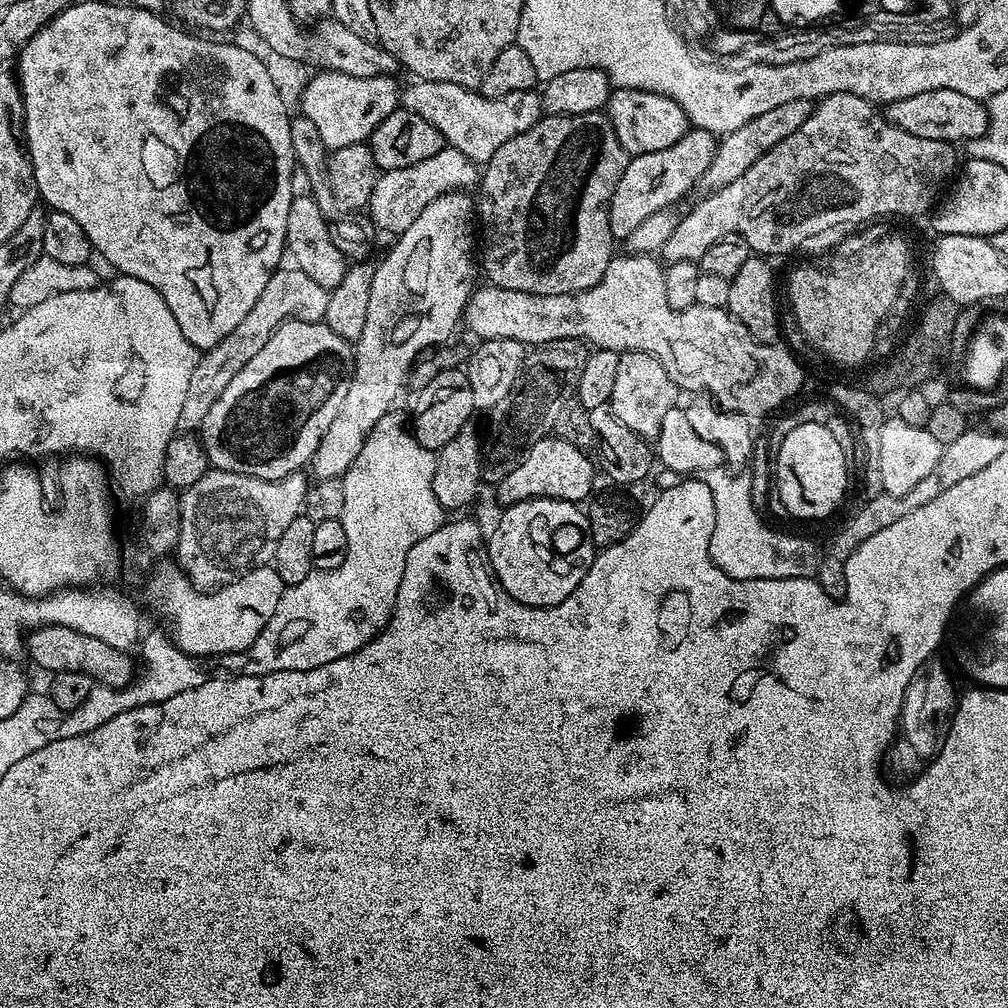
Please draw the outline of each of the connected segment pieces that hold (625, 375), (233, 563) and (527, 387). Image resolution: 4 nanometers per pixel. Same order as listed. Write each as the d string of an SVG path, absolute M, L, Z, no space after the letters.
M626 352L621 355L610 407L622 426L630 426L630 430L634 430L634 434L644 440L655 441L662 430L665 414L677 407L676 395L676 383L672 381L670 374L666 374L666 370L662 370L662 362L658 362L658 358L645 352Z
M209 470L202 478L198 478L198 482L194 482L194 486L183 489L180 497L180 527L176 533L174 556L180 567L184 569L184 573L188 576L188 579L191 580L192 585L201 590L215 590L224 587L225 584L231 584L235 577L243 576L244 573L249 572L251 568L262 568L271 565L272 559L274 558L274 550L278 550L278 538L282 538L286 526L290 526L290 522L294 522L294 518L301 515L304 500L308 496L310 480L307 475L305 475L306 477L304 477L304 475L305 473L303 471L299 471L290 474L286 478L263 480L262 478L254 478L246 474Z
M551 340L545 344L537 344L531 350L525 351L522 370L518 378L514 378L514 386L510 386L510 394L498 402L487 413L488 429L483 429L480 446L480 474L489 485L499 484L514 466L524 461L525 453L538 442L552 436L552 427L566 401L573 399L578 378L582 378L582 366L586 366L586 358L590 351L589 345L583 340Z

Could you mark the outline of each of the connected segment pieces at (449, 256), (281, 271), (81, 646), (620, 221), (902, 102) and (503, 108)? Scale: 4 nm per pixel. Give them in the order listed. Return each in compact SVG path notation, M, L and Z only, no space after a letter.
M457 190L454 192L444 192L438 198L434 198L434 202L430 202L426 206L426 210L422 210L422 214L418 214L418 218L414 218L414 222L410 222L410 226L405 232L399 233L395 237L396 245L389 250L384 256L384 261L376 264L376 273L374 274L374 282L370 286L370 307L366 310L366 326L362 326L362 338L354 341L354 359L352 362L352 377L350 378L350 390L346 390L346 399L342 401L342 407L338 410L338 415L334 418L334 422L330 422L326 434L322 434L322 442L318 442L318 450L316 455L310 461L311 475L317 481L322 480L339 480L344 473L350 470L350 466L354 462L354 458L358 458L362 446L366 442L366 438L370 434L370 430L374 426L378 426L378 418L382 418L388 412L393 411L396 395L400 392L400 387L406 384L409 379L412 365L417 359L423 357L433 346L444 346L448 339L452 336L456 324L461 323L464 307L466 302L472 297L474 285L477 283L476 272L478 276L478 260L472 257L472 224L474 228L474 200L468 197L465 191Z
M281 266L276 273L266 282L266 290L258 297L258 302L250 309L250 314L218 342L218 346L207 349L197 359L194 366L194 374L190 374L190 386L186 389L186 399L182 401L182 414L178 414L178 429L181 433L195 433L202 426L206 414L210 414L210 406L218 402L218 394L230 386L230 378L270 342L270 338L280 329L280 325L287 320L301 320L302 322L323 321L326 314L326 304L328 302L329 289L318 286L310 274L306 274L295 266Z
M45 623L42 628L36 628L26 636L26 656L29 656L40 668L45 668L48 674L78 670L78 674L86 674L98 684L111 688L125 688L137 675L138 664L128 657L129 653L122 648L106 646L102 638L88 632L75 632L68 628L67 623Z
M689 127L678 142L666 146L666 150L654 150L654 154L642 154L629 159L622 178L612 195L612 204L608 207L610 234L617 241L627 241L628 235L650 214L663 208L669 209L675 200L680 200L693 187L699 185L706 174L706 166L714 162L717 137L704 128Z
M926 90L910 98L898 98L886 106L886 119L906 130L906 134L945 142L967 142L986 134L988 129L987 107L974 98L966 98L966 94L958 94L958 90Z
M419 78L411 81L413 84L409 88L405 87L400 94L400 103L405 108L409 108L414 114L426 118L434 130L442 134L445 143L460 153L465 154L477 164L485 164L493 157L494 151L508 142L510 138L524 133L530 126L537 123L543 116L543 97L539 91L514 91L502 99L488 99L481 95L479 91L462 86L457 83L438 82L437 80L421 80Z

